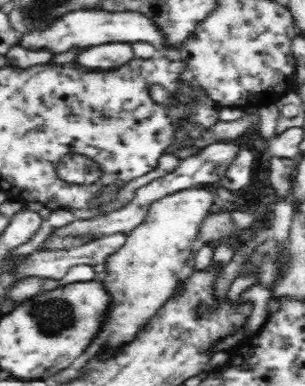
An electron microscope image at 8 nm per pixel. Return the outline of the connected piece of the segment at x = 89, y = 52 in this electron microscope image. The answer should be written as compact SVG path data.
M110 42L84 49L73 62L75 66L84 68L87 72L108 72L118 70L134 57L130 43Z

